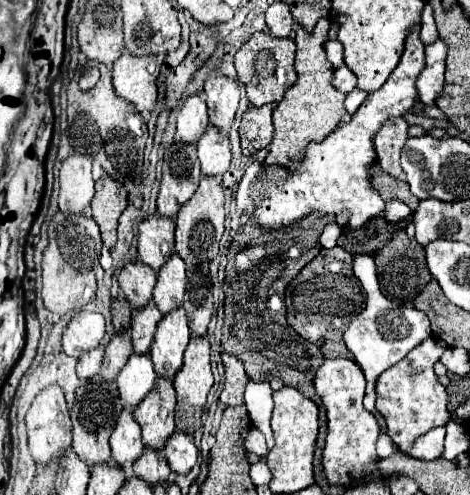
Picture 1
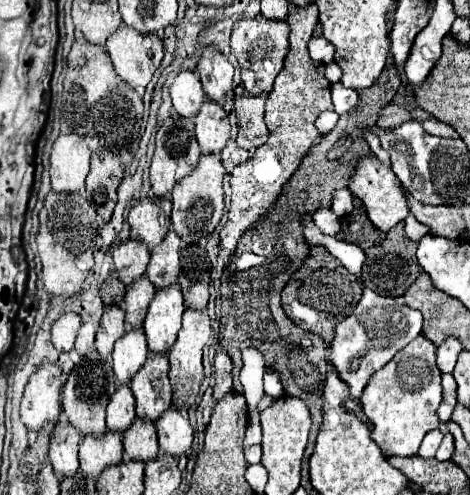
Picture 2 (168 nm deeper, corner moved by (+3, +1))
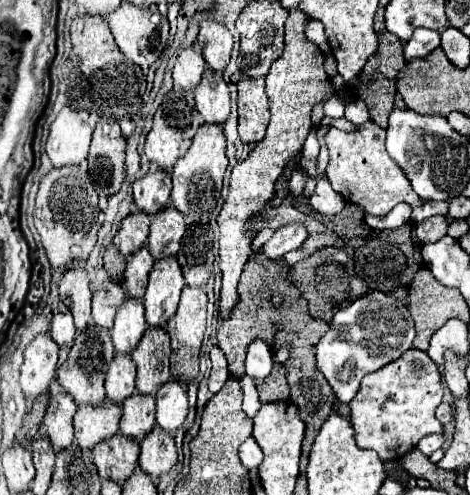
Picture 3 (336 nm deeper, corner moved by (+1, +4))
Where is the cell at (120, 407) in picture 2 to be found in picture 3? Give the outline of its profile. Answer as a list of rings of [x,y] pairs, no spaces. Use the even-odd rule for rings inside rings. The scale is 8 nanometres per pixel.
[[[116,353],[106,369],[104,379],[106,399],[114,403],[122,403],[124,399],[128,399],[128,395],[136,391],[134,379],[136,379],[136,365],[132,357],[128,353]]]

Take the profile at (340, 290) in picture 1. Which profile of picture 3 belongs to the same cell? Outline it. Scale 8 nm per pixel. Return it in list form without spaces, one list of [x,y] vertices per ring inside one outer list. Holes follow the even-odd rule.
[[[324,247],[312,253],[308,259],[298,261],[288,279],[302,291],[304,299],[308,301],[308,311],[314,319],[322,319],[326,323],[332,321],[332,315],[344,307],[348,307],[354,299],[360,299],[368,293],[368,287],[354,271],[354,259],[348,249],[340,247]]]

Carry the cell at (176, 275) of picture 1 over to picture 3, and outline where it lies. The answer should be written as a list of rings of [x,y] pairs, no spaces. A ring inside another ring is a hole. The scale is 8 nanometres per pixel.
[[[172,205],[164,207],[160,213],[152,217],[152,223],[150,223],[148,247],[152,251],[152,257],[162,259],[164,255],[176,255],[184,233],[186,233],[184,215],[176,211],[176,207]]]

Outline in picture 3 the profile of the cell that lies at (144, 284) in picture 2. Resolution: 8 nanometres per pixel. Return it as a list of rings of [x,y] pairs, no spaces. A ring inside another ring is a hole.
[[[146,243],[128,257],[124,271],[124,285],[130,297],[140,299],[144,295],[144,287],[148,285],[148,271],[152,269],[152,263],[154,257],[150,255]]]

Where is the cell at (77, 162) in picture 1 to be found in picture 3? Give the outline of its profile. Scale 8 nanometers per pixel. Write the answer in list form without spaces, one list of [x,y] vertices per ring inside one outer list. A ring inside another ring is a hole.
[[[66,105],[52,121],[46,141],[46,153],[54,167],[80,165],[88,155],[90,137],[92,127],[88,123],[88,111]]]

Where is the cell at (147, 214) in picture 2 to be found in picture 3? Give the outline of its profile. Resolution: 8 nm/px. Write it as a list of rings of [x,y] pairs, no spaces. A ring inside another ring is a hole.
[[[154,169],[134,181],[134,203],[138,209],[156,215],[160,209],[168,205],[170,191],[172,191],[170,173]]]

